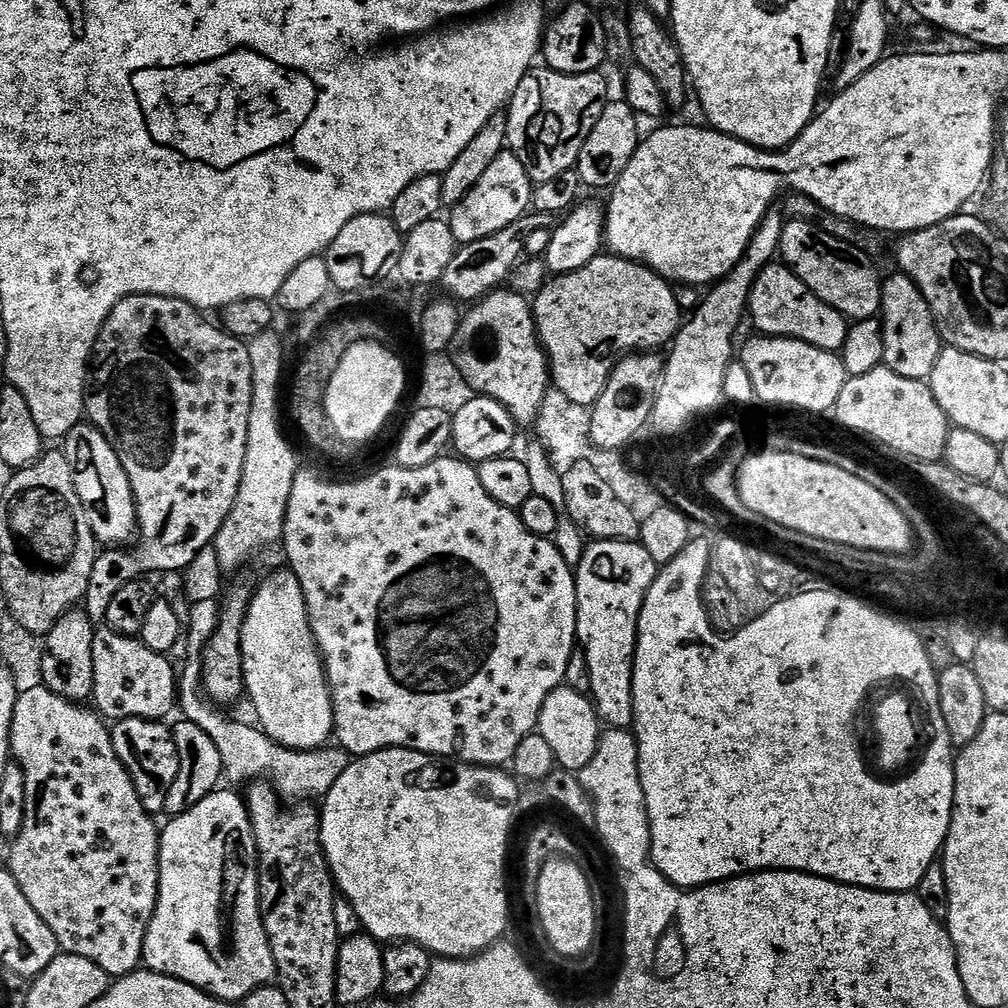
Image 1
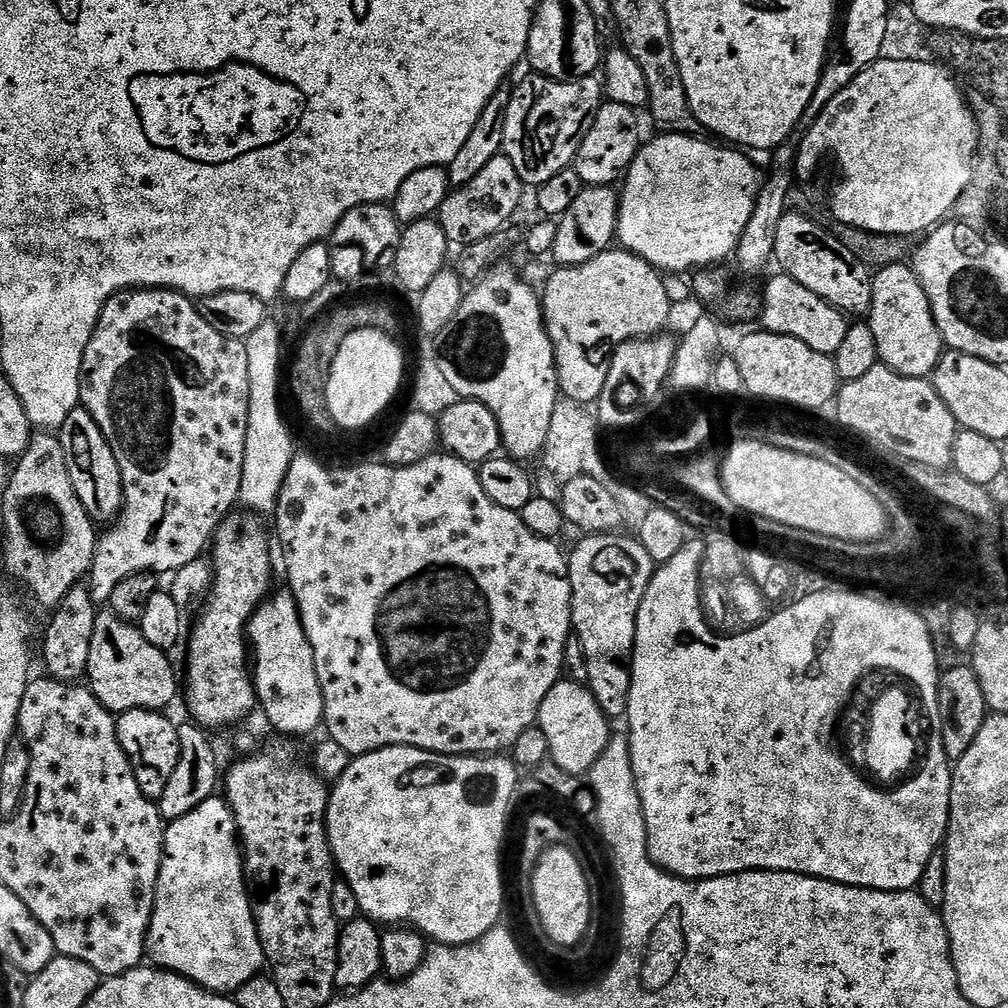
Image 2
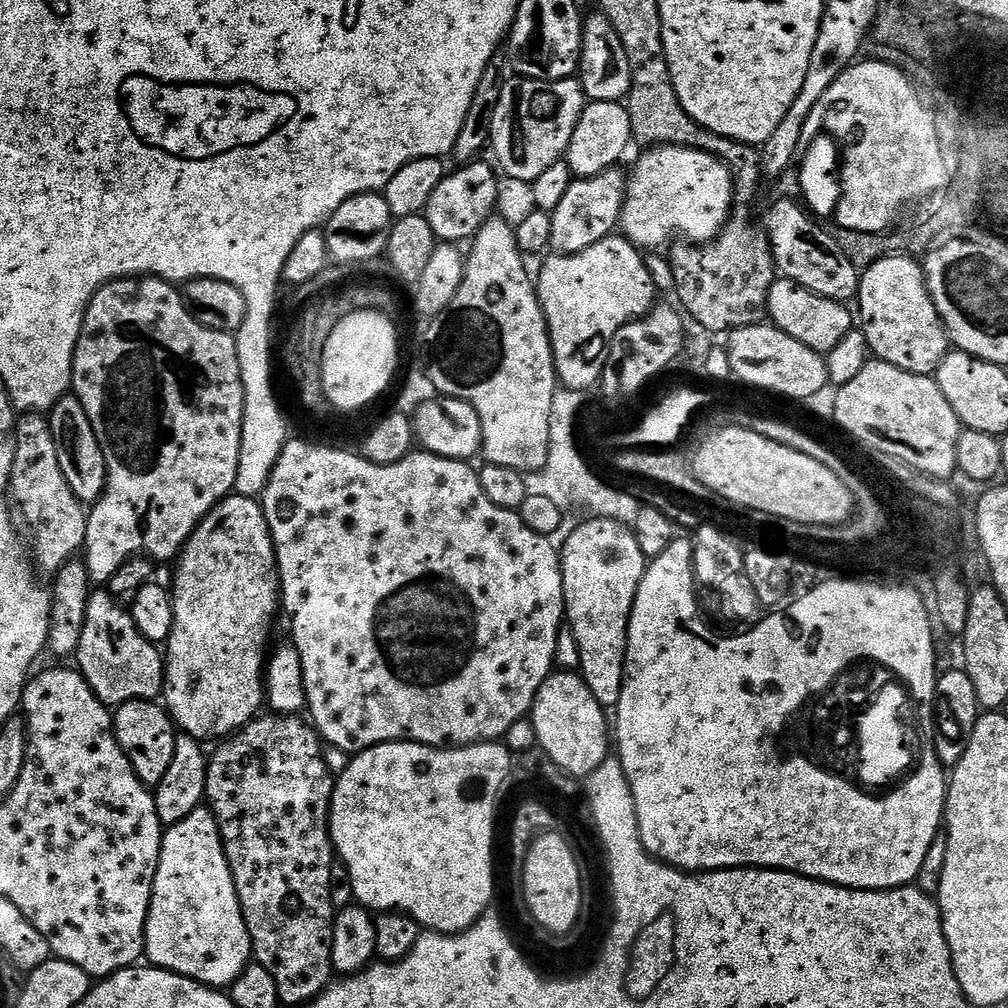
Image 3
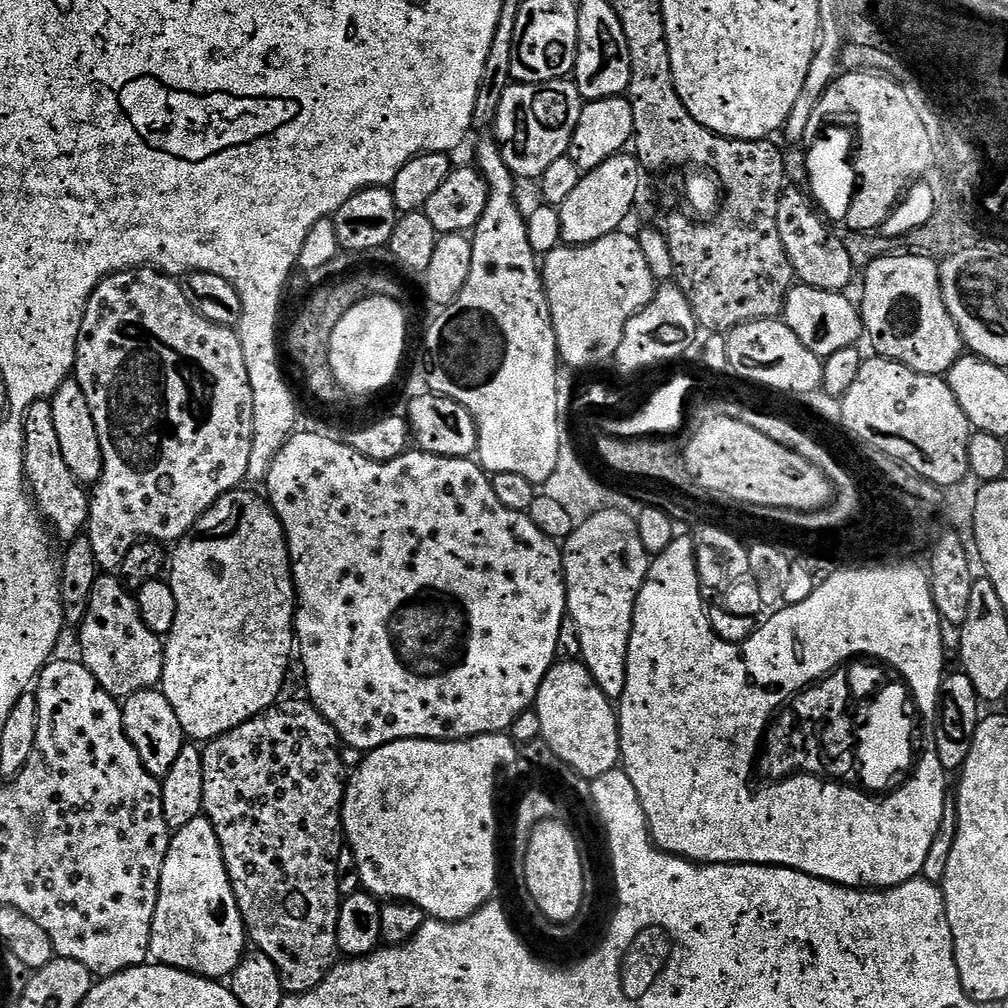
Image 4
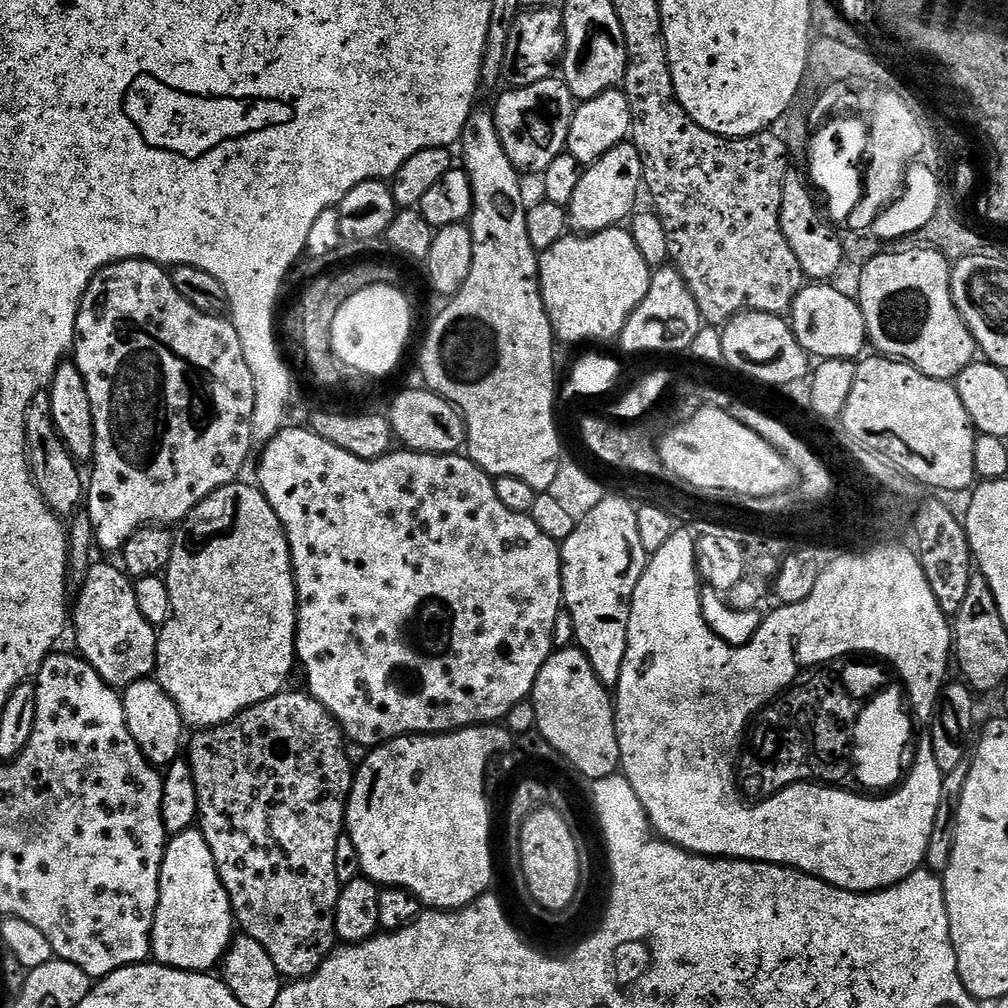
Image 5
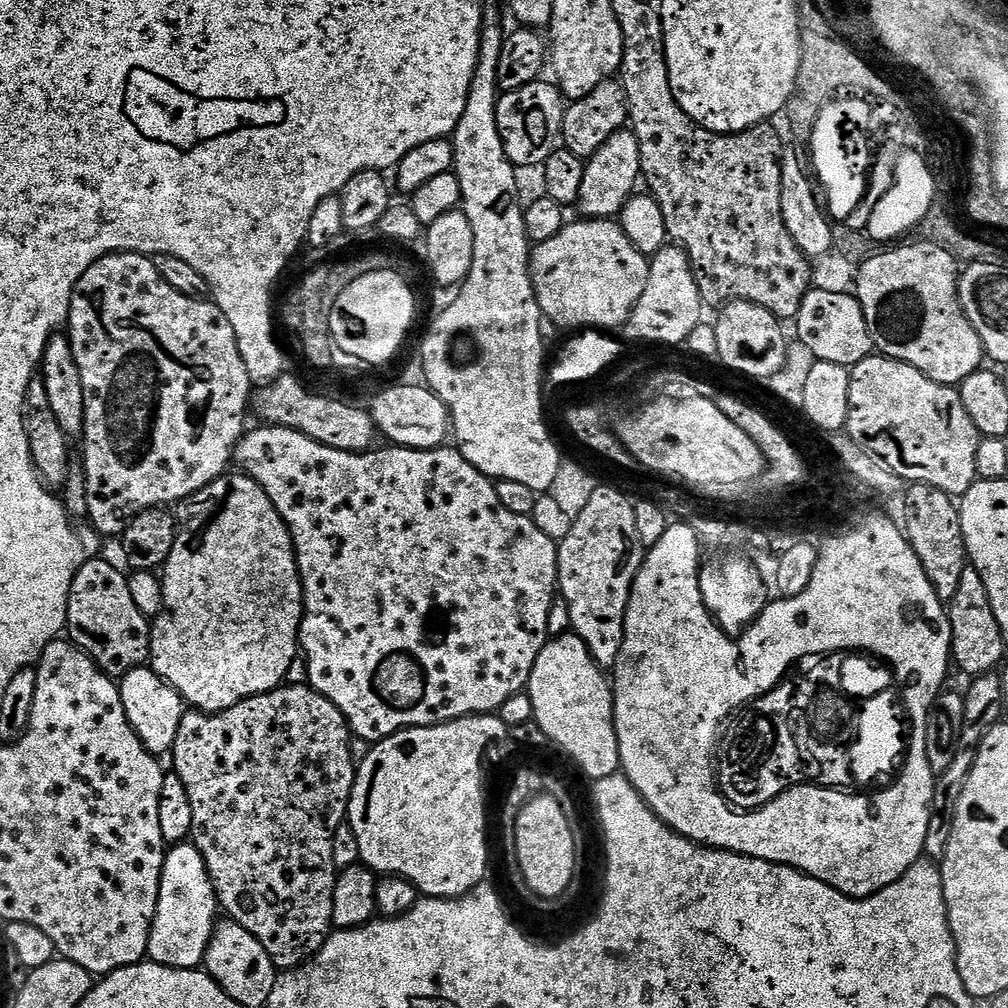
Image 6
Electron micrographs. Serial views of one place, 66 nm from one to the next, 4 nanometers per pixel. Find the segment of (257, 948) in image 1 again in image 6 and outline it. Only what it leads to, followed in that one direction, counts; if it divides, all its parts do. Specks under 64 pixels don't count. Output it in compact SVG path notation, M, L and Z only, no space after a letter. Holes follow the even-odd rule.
M191 842L171 845L164 858L158 906L148 935L147 959L171 968L199 969L218 923L218 901L202 854Z

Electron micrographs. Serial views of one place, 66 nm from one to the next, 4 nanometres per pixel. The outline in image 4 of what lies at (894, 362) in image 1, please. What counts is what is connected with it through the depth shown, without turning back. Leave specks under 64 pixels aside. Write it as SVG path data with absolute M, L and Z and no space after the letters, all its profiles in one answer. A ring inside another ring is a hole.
M897 254L878 258L862 272L864 300L859 306L864 321L866 340L872 343L872 352L886 360L893 360L918 374L927 376L944 376L965 355L964 339L960 336L954 318L950 318L950 310L946 310L946 302L940 285L940 264L931 256L914 256Z

